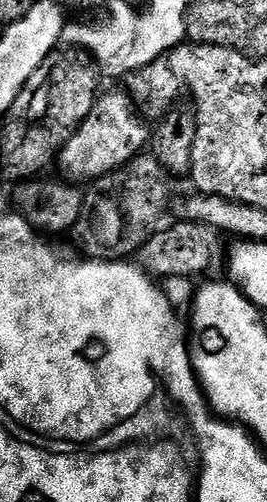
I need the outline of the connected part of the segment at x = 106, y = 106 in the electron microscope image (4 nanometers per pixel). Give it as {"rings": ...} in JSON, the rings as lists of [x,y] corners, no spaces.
{"rings":[[[127,93],[104,94],[97,97],[90,116],[77,128],[76,134],[60,150],[58,171],[61,179],[73,184],[91,184],[96,179],[106,176],[132,162],[145,153],[150,142],[150,126],[135,102]]]}

